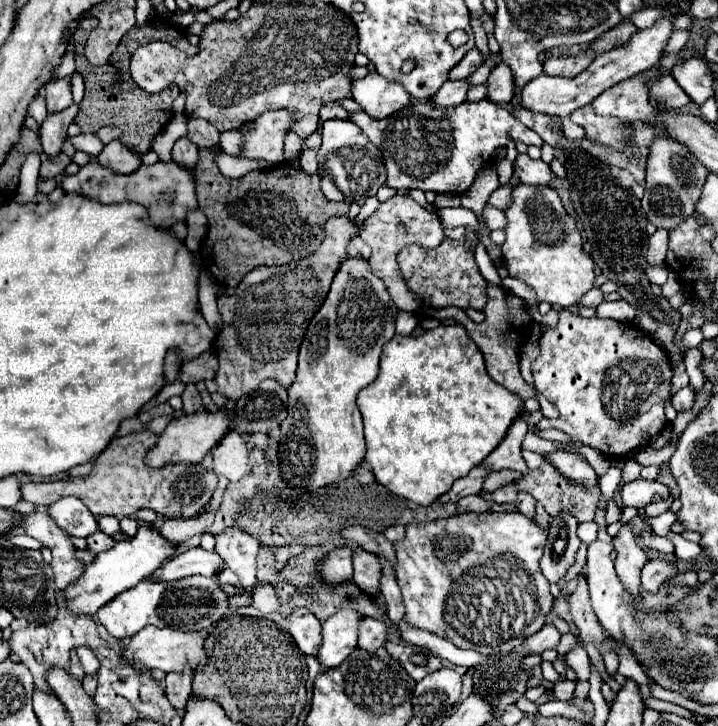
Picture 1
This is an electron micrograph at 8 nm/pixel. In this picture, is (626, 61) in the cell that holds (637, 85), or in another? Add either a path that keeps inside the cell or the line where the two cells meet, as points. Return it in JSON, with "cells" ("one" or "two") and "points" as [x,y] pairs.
{"cells":"two","points":[[599,96],[602,95],[602,92],[613,88],[616,84],[636,76],[637,73],[643,72],[645,69],[652,68],[664,55]]}

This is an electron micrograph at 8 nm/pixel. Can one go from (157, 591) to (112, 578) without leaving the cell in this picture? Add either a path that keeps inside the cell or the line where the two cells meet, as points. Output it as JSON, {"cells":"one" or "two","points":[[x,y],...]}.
{"cells":"two","points":[[94,616],[100,611],[100,608],[104,607],[104,604],[108,604],[110,600],[115,599],[122,592],[130,590],[130,588],[144,580]]}

